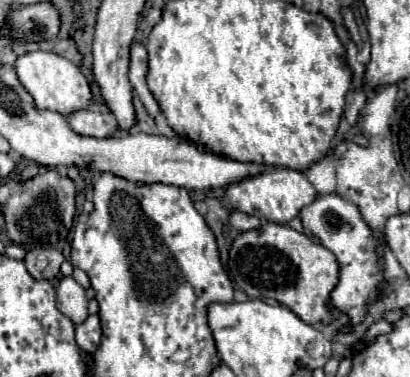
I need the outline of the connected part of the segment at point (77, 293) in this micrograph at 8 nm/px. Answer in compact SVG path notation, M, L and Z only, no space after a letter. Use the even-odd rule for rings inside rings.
M64 277L56 289L58 309L72 319L74 325L80 325L88 317L88 299L84 289L72 279Z

